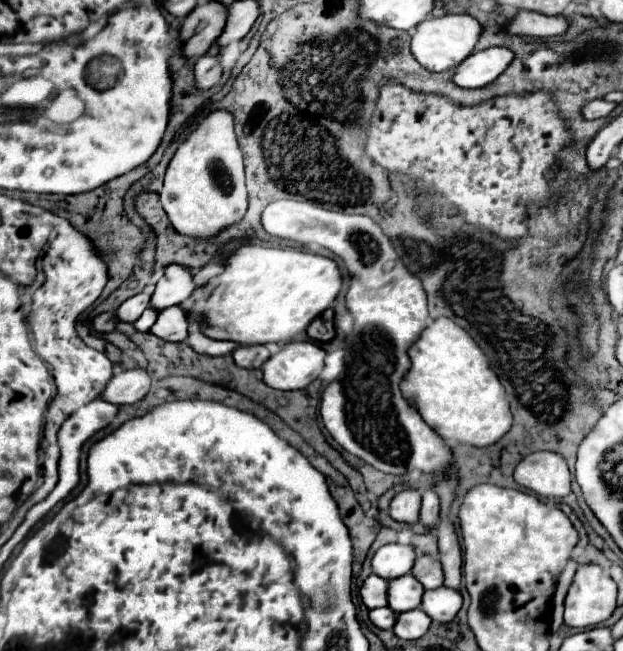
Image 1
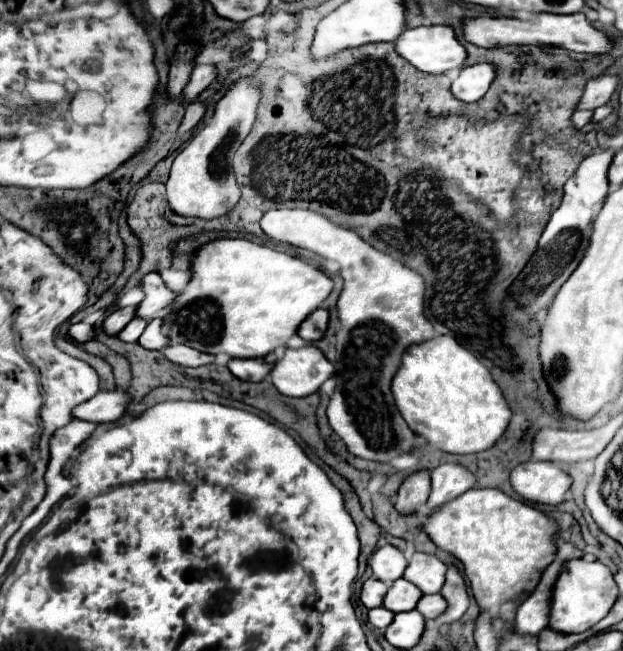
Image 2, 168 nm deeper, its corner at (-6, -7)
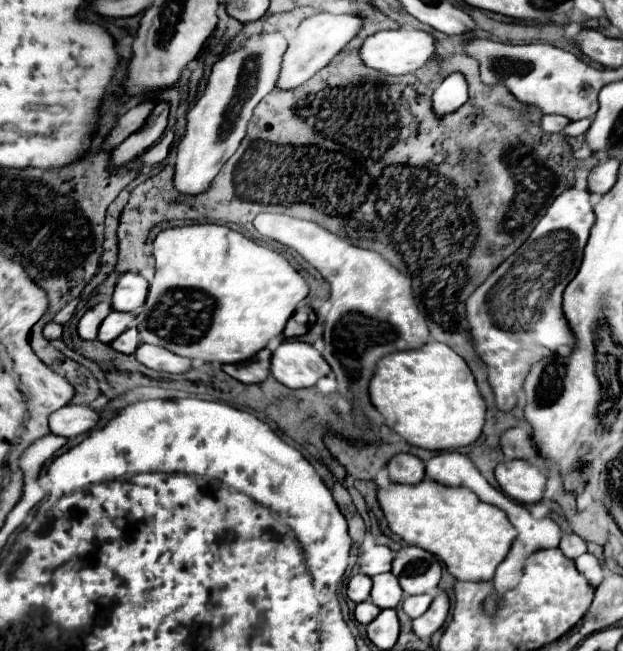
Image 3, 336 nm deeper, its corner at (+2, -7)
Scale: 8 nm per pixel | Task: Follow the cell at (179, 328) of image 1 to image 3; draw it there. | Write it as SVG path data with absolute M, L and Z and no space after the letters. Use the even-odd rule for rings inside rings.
M132 327L132 329L126 329L124 335L118 335L118 337L110 343L110 347L112 347L114 351L124 353L124 355L134 353L136 347L138 347L138 331L136 331L134 327Z

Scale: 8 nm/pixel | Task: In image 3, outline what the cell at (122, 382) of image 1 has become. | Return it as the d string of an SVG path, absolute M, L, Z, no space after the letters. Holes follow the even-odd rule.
M64 405L62 409L50 415L48 427L50 427L50 433L72 439L72 437L88 433L96 423L98 423L98 413L92 411L90 407Z

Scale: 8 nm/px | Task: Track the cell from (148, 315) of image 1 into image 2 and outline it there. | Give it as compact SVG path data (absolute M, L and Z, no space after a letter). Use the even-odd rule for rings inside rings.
M140 317L132 319L132 323L128 323L128 327L124 327L124 331L120 331L120 339L124 339L126 343L138 341L140 335L142 335L142 331L146 329L146 325L148 325L148 323L146 323L144 319L140 319Z

